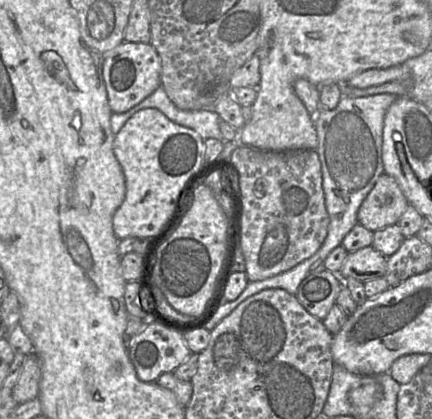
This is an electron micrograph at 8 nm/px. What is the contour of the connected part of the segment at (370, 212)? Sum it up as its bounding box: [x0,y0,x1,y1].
[358,173,408,232]

